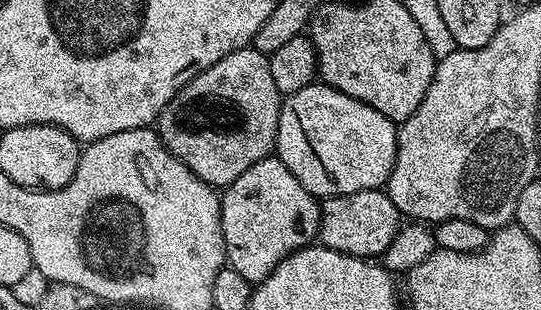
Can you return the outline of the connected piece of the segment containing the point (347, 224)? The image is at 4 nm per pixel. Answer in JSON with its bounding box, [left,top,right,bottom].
[318,189,400,259]

